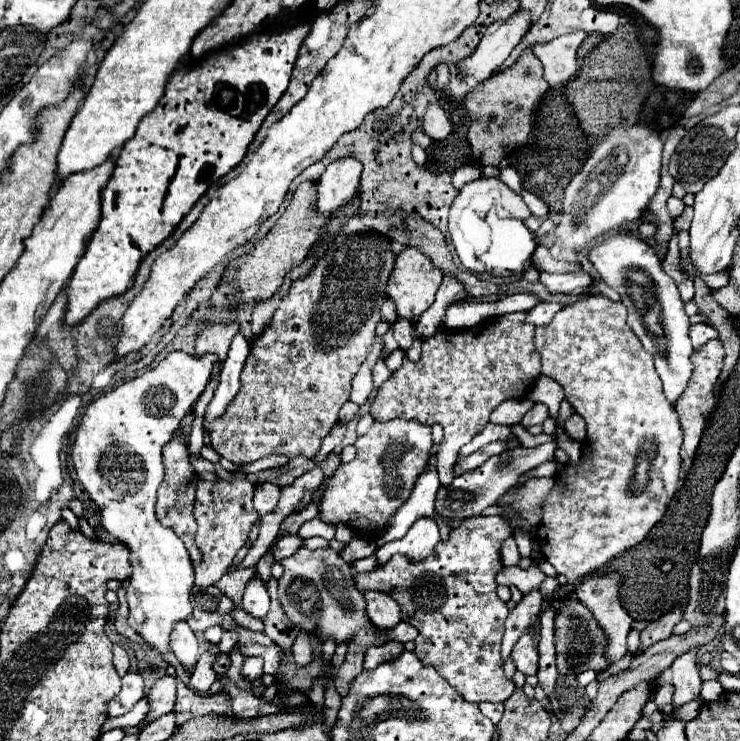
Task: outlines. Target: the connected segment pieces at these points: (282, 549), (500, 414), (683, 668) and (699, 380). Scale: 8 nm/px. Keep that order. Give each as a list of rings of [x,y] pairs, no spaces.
[[[283,533],[283,537],[277,541],[277,545],[275,545],[275,549],[273,549],[273,557],[275,557],[275,561],[281,561],[283,557],[289,557],[289,555],[293,555],[299,547],[302,547],[304,544],[304,540],[299,537],[299,535],[295,535],[295,533]]]
[[[509,399],[499,403],[499,407],[491,413],[491,423],[497,425],[517,425],[525,411],[529,411],[529,407],[533,407],[533,401],[529,399]]]
[[[697,649],[681,655],[673,665],[671,665],[671,675],[673,675],[673,685],[675,685],[675,695],[673,695],[673,715],[679,707],[685,703],[693,701],[699,697],[701,691],[701,679],[699,679],[699,669],[695,663]]]
[[[711,339],[709,343],[705,343],[699,351],[693,353],[693,375],[691,375],[691,381],[685,389],[685,395],[681,395],[681,399],[677,401],[677,413],[679,413],[679,419],[681,419],[681,427],[685,431],[685,439],[683,439],[683,447],[681,447],[681,459],[683,459],[683,469],[689,471],[691,467],[691,461],[695,457],[695,451],[697,451],[697,445],[699,445],[699,439],[701,439],[701,433],[705,429],[705,423],[709,419],[709,415],[713,413],[715,409],[715,403],[717,403],[717,397],[713,393],[713,387],[717,383],[717,377],[723,369],[723,345],[719,339]]]

